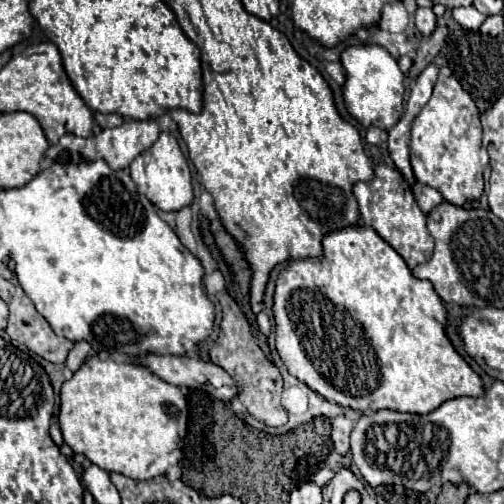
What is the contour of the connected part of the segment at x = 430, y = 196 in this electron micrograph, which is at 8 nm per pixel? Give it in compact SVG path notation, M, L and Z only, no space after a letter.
M419 182L413 186L413 194L415 194L415 200L417 200L419 208L423 210L423 214L429 214L431 210L435 210L439 204L445 202L445 198L441 196L439 190L425 186L425 184L419 184Z

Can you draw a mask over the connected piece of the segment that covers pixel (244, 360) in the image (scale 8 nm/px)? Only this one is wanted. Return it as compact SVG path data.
M219 292L217 300L221 304L221 324L219 324L221 332L219 332L215 346L211 346L211 350L209 350L211 362L221 366L241 386L237 400L245 406L245 410L253 418L257 418L265 426L283 426L287 422L287 412L281 406L283 380L281 380L279 370L265 356L265 352L257 346L257 340L253 338L251 326L249 326L245 314L241 312L239 304L227 292Z

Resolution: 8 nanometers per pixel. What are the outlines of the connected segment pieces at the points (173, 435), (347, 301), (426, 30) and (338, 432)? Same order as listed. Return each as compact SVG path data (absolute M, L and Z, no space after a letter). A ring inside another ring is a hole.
M97 356L85 360L73 378L65 380L61 386L57 418L63 442L69 444L75 454L83 454L107 472L121 472L133 480L149 480L153 476L161 476L183 456L181 446L187 424L185 396L177 386L167 384L137 364L117 364L113 360L99 360Z
M349 226L331 232L323 238L323 250L319 260L291 262L277 278L273 304L277 352L293 376L323 398L359 412L391 408L429 414L451 398L485 394L481 376L461 358L445 334L447 310L433 284L415 278L405 260L373 228Z
M419 8L415 12L415 24L417 24L417 28L421 30L423 36L429 36L437 26L437 16L433 14L431 8Z
M338 416L332 421L331 440L333 440L333 448L339 454L347 454L349 452L349 432L353 428L353 420Z

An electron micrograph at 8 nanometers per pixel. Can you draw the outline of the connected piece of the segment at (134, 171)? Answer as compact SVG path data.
M161 132L157 142L143 150L133 162L131 162L131 178L137 184L137 190L145 194L157 208L163 212L177 212L183 206L189 206L193 202L193 188L191 188L191 172L187 166L187 160L175 140L175 136Z

